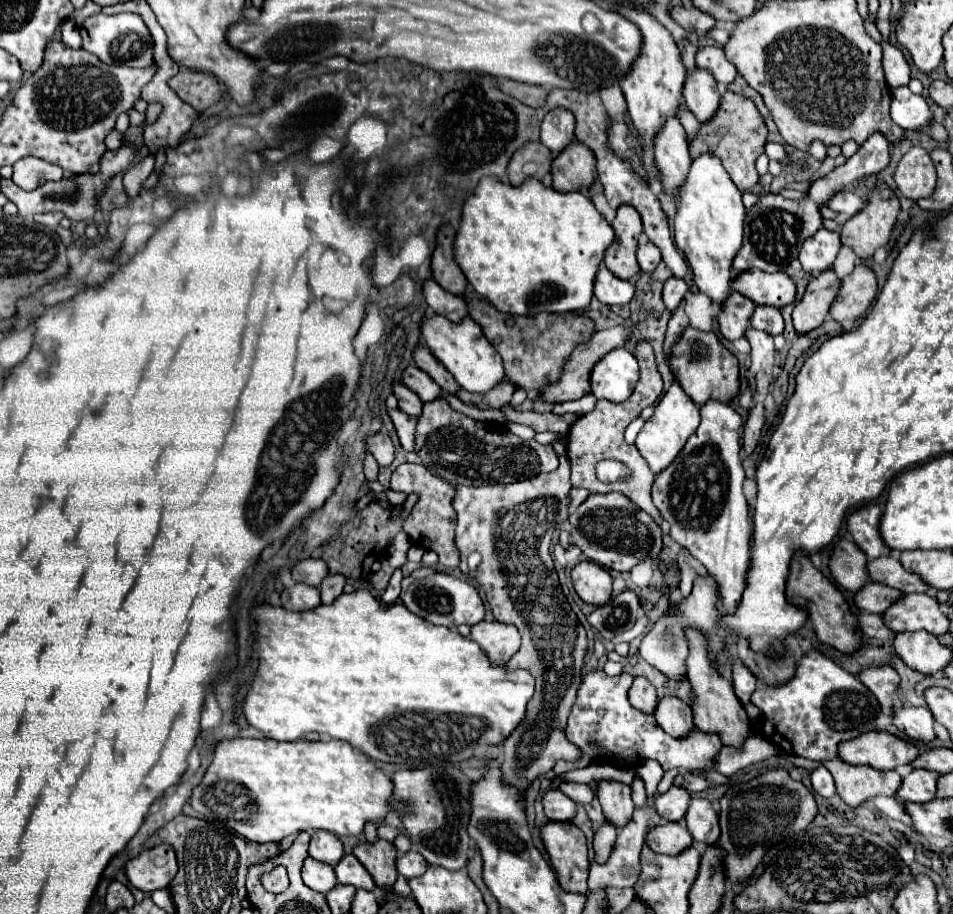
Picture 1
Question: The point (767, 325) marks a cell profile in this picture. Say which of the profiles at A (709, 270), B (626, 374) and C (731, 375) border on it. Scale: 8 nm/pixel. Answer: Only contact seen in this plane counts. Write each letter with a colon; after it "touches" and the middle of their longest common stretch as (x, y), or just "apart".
A: apart
B: apart
C: apart

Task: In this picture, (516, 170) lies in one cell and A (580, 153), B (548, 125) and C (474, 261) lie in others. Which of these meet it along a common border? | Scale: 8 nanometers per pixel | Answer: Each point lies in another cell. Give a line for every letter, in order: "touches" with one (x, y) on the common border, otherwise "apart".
A: touches (551, 164)
B: touches (546, 148)
C: touches (523, 182)

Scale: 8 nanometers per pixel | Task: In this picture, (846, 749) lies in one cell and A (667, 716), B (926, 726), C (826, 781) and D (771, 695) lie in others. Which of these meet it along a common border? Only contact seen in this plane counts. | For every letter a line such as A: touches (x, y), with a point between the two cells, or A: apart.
A: apart
B: touches (909, 739)
C: apart
D: touches (852, 738)

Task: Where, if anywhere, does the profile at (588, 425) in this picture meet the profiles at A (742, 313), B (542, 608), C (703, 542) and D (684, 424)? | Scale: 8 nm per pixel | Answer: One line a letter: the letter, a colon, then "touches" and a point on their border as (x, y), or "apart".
A: apart
B: touches (570, 469)
C: touches (653, 502)
D: touches (644, 459)

